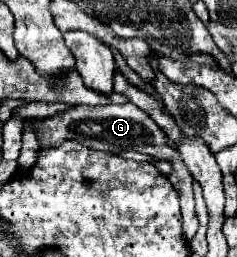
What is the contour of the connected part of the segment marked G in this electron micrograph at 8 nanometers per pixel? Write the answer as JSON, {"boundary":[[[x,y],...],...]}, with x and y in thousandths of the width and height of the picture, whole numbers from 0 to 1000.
{"boundary":[[[540,401],[540,409],[430,409],[430,416],[304,416],[278,440],[253,440],[236,455],[186,463],[160,494],[160,541],[169,541],[169,572],[236,572],[278,541],[312,541],[338,549],[354,572],[380,580],[422,580],[422,588],[506,588],[506,580],[565,580],[692,626],[726,634],[726,673],[717,673],[717,712],[726,728],[743,728],[743,751],[759,767],[759,813],[768,837],[768,914],[785,934],[810,930],[823,914],[840,864],[819,829],[819,751],[810,751],[810,681],[793,673],[751,580],[709,564],[709,533],[700,518],[574,409]]]}

